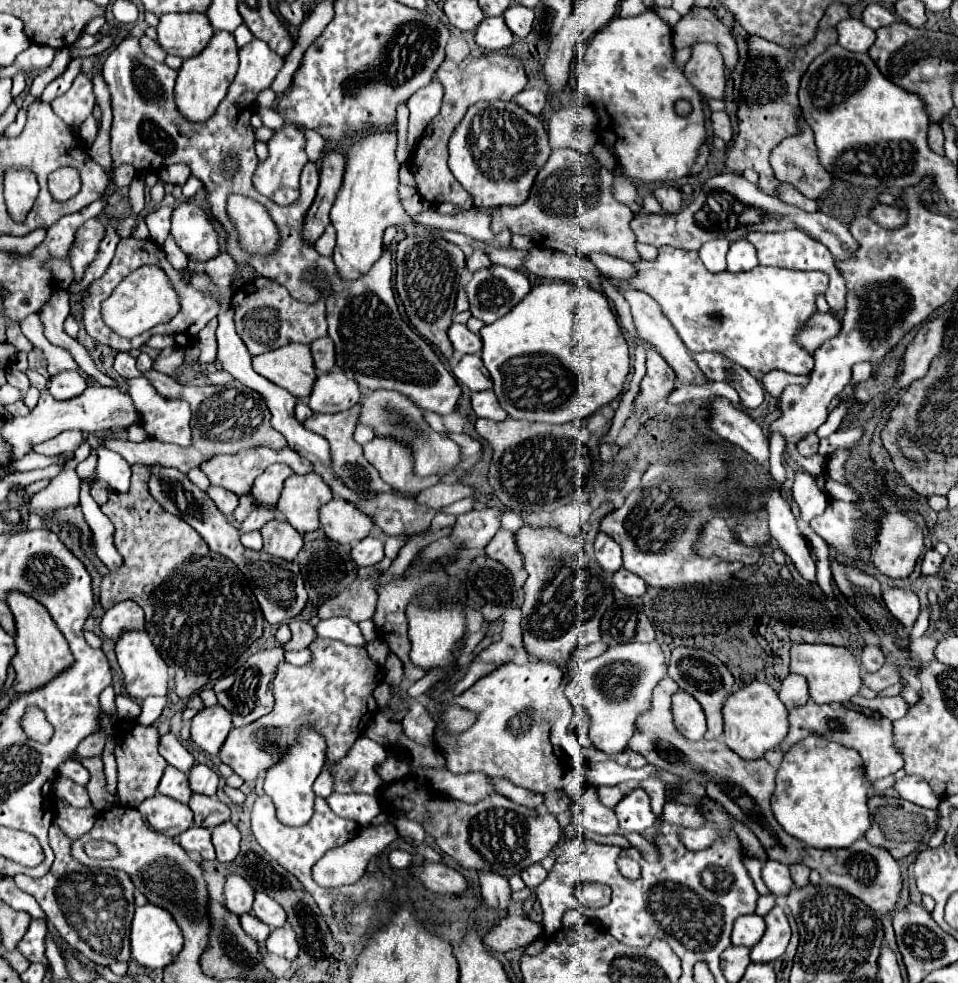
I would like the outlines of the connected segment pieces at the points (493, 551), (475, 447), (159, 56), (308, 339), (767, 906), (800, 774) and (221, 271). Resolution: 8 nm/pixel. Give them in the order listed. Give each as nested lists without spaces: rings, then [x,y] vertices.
[[[500,528],[496,536],[486,546],[486,556],[502,562],[510,572],[522,568],[522,554],[518,554],[518,546],[514,546],[514,532]]]
[[[450,434],[450,438],[452,438],[454,442],[460,444],[460,448],[462,448],[462,456],[472,456],[472,454],[476,454],[476,452],[482,450],[482,444],[480,444],[478,440],[470,438],[468,434]]]
[[[142,36],[140,42],[142,42],[142,50],[144,50],[146,56],[154,58],[156,62],[164,62],[166,60],[166,52],[160,48],[160,44],[156,40],[150,40],[148,36]]]
[[[258,278],[258,282],[238,288],[234,294],[234,308],[236,308],[236,316],[234,316],[236,332],[244,340],[252,356],[276,350],[290,342],[312,344],[316,338],[324,338],[328,334],[322,300],[314,304],[298,302],[290,298],[284,286],[278,286],[278,282],[270,278]]]
[[[770,894],[760,896],[760,898],[758,898],[758,906],[756,906],[756,914],[758,914],[758,916],[766,916],[766,914],[772,910],[774,902],[776,902],[776,898],[770,896]]]
[[[810,736],[784,752],[776,772],[772,812],[790,836],[812,848],[846,848],[870,828],[866,798],[868,784],[858,752]]]
[[[220,252],[214,260],[204,262],[204,264],[190,264],[190,274],[194,272],[206,272],[210,278],[218,284],[218,288],[224,292],[230,288],[234,280],[234,270],[238,270],[238,264],[228,252]]]

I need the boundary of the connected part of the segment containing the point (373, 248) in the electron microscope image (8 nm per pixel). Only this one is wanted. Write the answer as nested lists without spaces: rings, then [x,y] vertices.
[[[380,132],[360,138],[360,142],[354,142],[348,160],[346,160],[346,174],[344,184],[336,196],[336,202],[330,212],[332,226],[336,228],[336,248],[334,248],[334,264],[338,270],[340,280],[358,280],[358,276],[364,276],[370,266],[382,256],[384,252],[384,230],[388,226],[400,226],[406,222],[424,224],[424,226],[436,226],[442,230],[456,230],[464,234],[464,226],[472,226],[472,208],[458,214],[458,216],[444,216],[444,214],[432,214],[430,210],[424,210],[418,218],[410,218],[400,204],[398,198],[398,168],[394,156],[396,150],[396,132]]]

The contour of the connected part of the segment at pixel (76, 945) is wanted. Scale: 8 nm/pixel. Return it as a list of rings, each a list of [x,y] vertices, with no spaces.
[[[58,824],[50,826],[50,846],[54,850],[54,864],[48,870],[46,876],[42,878],[32,878],[32,876],[24,876],[24,874],[16,874],[14,882],[22,892],[28,892],[30,896],[36,898],[36,902],[42,906],[42,910],[48,916],[48,922],[58,930],[60,938],[70,944],[78,954],[82,954],[84,958],[102,964],[102,966],[110,966],[114,962],[130,962],[130,922],[134,916],[134,884],[130,882],[128,874],[124,874],[122,870],[96,870],[96,868],[86,868],[82,864],[78,864],[72,856],[70,856],[70,840],[62,834]]]

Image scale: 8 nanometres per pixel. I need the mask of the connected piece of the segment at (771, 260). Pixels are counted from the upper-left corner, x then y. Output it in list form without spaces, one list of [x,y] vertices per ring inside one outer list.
[[[786,230],[786,232],[750,232],[746,236],[754,248],[758,250],[758,260],[762,266],[778,266],[778,268],[788,268],[788,270],[822,270],[830,278],[830,288],[828,288],[828,306],[836,312],[844,310],[844,296],[846,296],[846,284],[840,272],[834,266],[832,254],[826,246],[804,234],[802,230]]]

